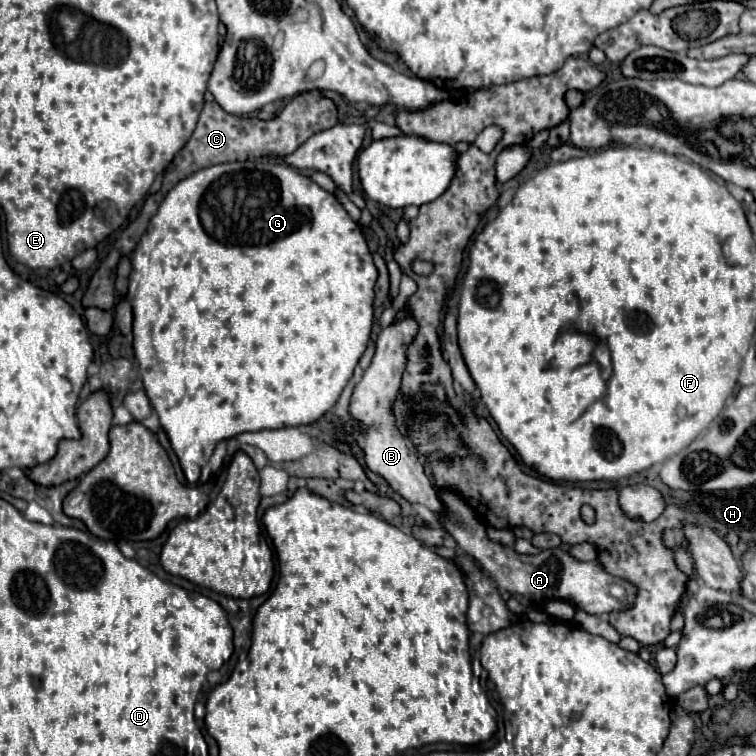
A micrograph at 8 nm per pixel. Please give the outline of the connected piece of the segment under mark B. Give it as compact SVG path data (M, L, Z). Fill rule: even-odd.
M412 317L402 319L398 323L392 323L390 327L380 331L380 335L376 339L376 353L372 357L372 363L364 371L360 383L352 391L350 415L362 427L360 433L366 439L364 459L366 459L368 469L378 473L380 477L384 477L386 483L396 493L400 493L406 501L422 503L430 511L440 513L442 511L442 503L438 499L438 491L432 485L432 481L428 479L428 475L424 471L424 465L420 463L416 451L412 449L412 445L398 431L396 415L392 411L396 395L398 395L398 389L400 389L402 371L406 367L406 343L410 343L410 339L414 339L416 333L418 333L418 323Z

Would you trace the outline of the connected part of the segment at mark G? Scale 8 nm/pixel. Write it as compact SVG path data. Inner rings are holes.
M248 159L212 165L192 173L168 191L166 199L158 207L158 213L150 219L146 235L140 239L132 254L127 298L133 311L132 348L135 363L142 373L144 391L150 399L150 405L160 417L160 425L166 431L190 485L200 479L202 467L208 463L216 443L222 439L244 431L316 423L326 411L334 407L368 345L374 319L374 283L378 277L372 254L357 223L350 219L340 201L332 193L326 193L322 187L318 187L310 177L297 171L300 170L276 159Z

